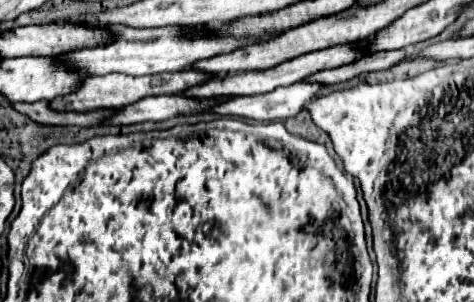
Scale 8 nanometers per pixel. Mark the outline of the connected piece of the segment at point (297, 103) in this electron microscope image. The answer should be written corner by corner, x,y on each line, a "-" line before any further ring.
301,80
267,94
237,96
233,102
229,102
229,106
221,106
221,110
213,112
219,116
245,116
259,122
287,120
297,116
301,108
323,90
323,86
325,84

